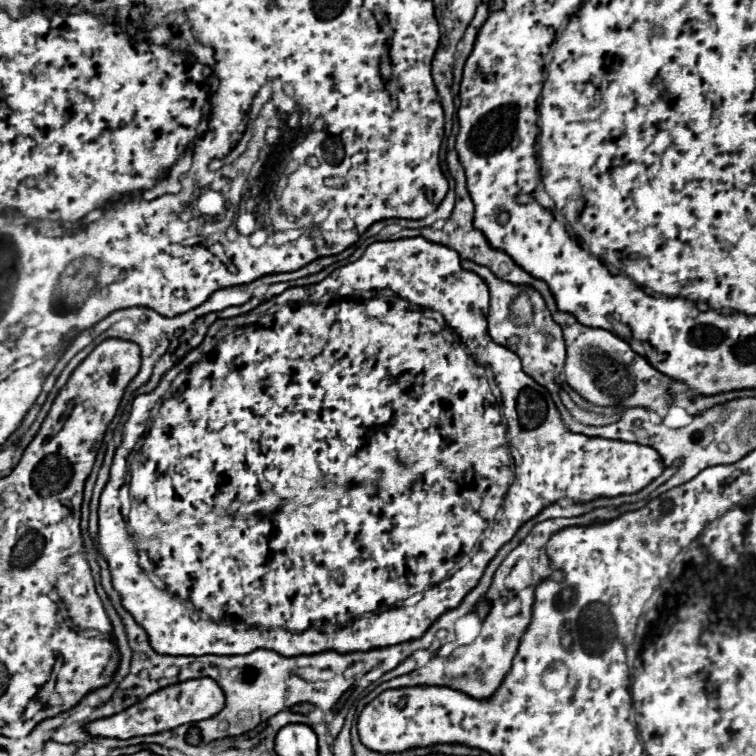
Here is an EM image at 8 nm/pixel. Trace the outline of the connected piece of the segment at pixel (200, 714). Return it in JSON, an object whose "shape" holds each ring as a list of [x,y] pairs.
{"shape":[[[186,680],[150,694],[144,702],[138,702],[122,710],[120,714],[88,722],[84,726],[84,732],[94,738],[134,738],[142,734],[158,734],[188,722],[200,722],[212,718],[224,708],[224,704],[226,704],[224,692],[214,680]]]}

